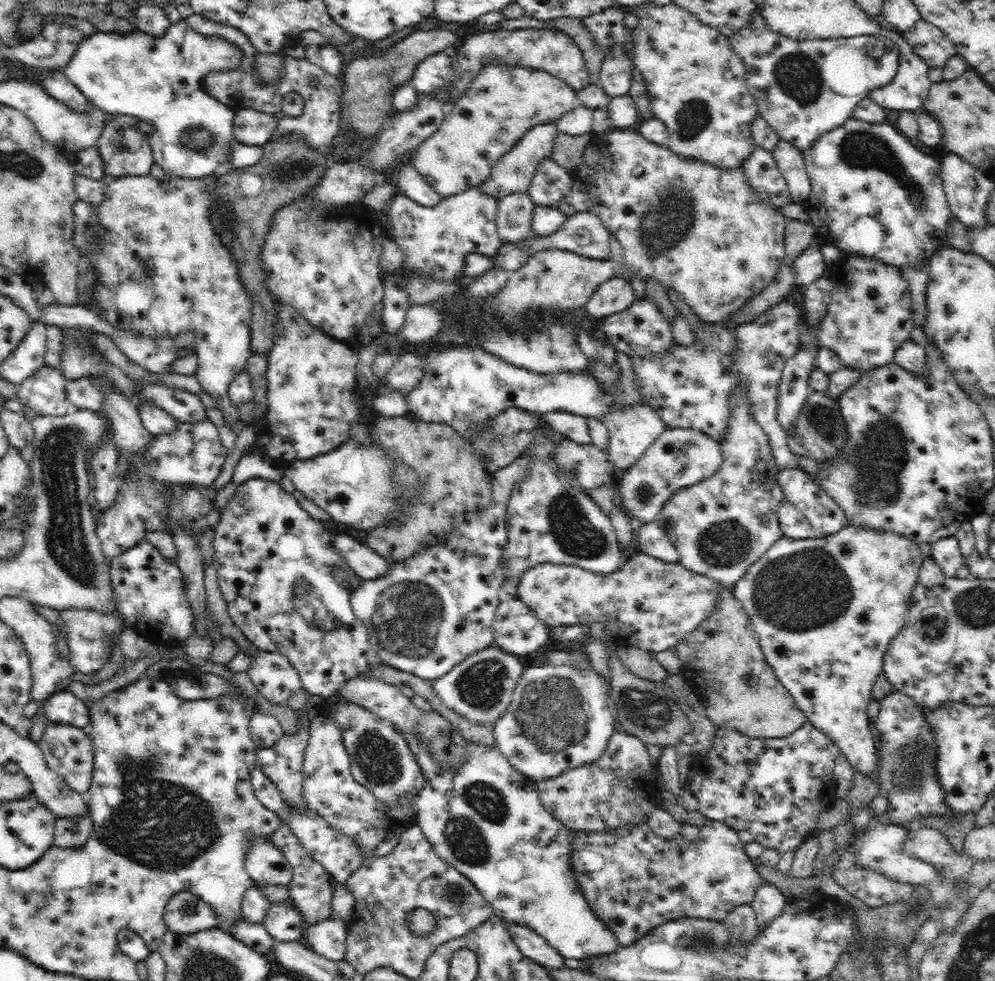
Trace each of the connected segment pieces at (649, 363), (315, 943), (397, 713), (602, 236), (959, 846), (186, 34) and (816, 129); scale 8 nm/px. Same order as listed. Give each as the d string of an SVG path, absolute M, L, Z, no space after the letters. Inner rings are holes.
M788 295L777 306L770 308L765 314L756 318L754 322L737 326L734 330L724 328L723 323L704 323L692 328L695 340L692 345L680 346L674 342L673 348L664 355L655 355L652 359L640 359L630 357L632 361L632 373L634 381L640 387L640 395L644 397L647 404L659 415L659 418L668 428L684 427L702 431L704 434L722 442L725 437L731 412L731 392L736 385L744 385L748 393L749 410L754 421L762 427L768 435L773 447L773 457L776 466L780 469L798 469L797 455L788 446L790 433L779 424L778 417L778 395L779 382L786 361L797 354L799 350L798 328L801 322L802 311L800 305Z
M326 918L305 927L304 936L311 949L318 954L335 961L345 960L349 923L348 920Z
M365 673L357 675L345 681L339 690L338 696L346 699L348 702L359 704L360 706L371 710L376 716L385 721L390 721L395 728L403 730L408 734L419 734L421 738L425 738L428 743L428 748L432 752L432 758L436 759L440 772L442 771L456 771L463 761L468 757L468 744L466 738L458 729L454 729L448 719L440 715L436 709L422 710L418 709L408 697L404 695L398 685L390 682L384 682L379 678L373 676L366 676Z
M579 212L568 217L554 234L542 237L531 233L524 240L507 244L522 247L528 253L528 258L540 251L560 249L604 260L610 256L609 240L610 231L600 217L589 212Z
M966 812L960 814L957 819L950 818L950 820L936 816L921 817L915 826L940 830L952 848L956 852L962 852L965 836L975 828L975 820L976 812Z
M182 19L159 37L138 28L121 34L96 30L79 42L73 56L59 71L102 112L150 121L154 132L147 136L153 159L173 178L212 176L219 164L231 161L234 111L205 92L204 76L240 66L242 52L234 43L196 33Z
M760 7L756 10L756 12L754 12L754 14L752 14L752 22L748 22L748 24L740 28L740 30L736 30L732 36L728 36L728 41L734 52L736 52L736 54L738 54L738 56L742 59L746 83L748 84L750 93L752 93L752 98L756 101L756 105L758 105L758 112L761 117L764 118L764 120L767 120L767 123L777 132L779 138L794 142L794 144L802 151L810 148L821 134L842 126L850 117L853 116L854 109L863 98L868 97L874 89L887 86L890 82L892 82L892 80L896 77L897 68L899 67L899 47L894 44L894 41L891 38L888 38L884 34L858 35L855 37L839 37L836 39L800 38L796 40L794 38L782 36L781 34L772 32L772 30L766 26L765 18L762 18Z

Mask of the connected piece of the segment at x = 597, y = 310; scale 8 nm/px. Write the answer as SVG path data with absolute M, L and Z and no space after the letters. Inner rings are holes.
M615 276L604 282L589 298L587 312L596 319L622 313L637 300L630 280Z

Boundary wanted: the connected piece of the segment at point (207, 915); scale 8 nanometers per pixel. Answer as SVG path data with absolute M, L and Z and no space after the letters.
M189 891L180 892L170 898L163 919L167 930L180 934L218 927L214 909Z

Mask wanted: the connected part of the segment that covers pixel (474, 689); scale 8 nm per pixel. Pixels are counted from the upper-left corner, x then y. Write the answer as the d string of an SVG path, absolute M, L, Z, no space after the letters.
M493 644L470 654L460 664L453 666L448 674L443 674L432 682L433 687L438 698L450 710L472 722L492 725L510 706L512 694L525 668L525 664L520 660L522 656L506 654L504 650Z

